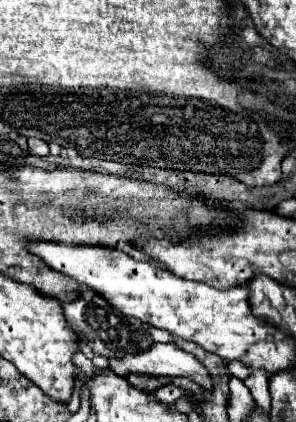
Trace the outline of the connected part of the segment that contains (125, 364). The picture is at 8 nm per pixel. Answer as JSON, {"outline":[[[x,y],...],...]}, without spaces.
{"outline":[[[156,343],[154,347],[150,347],[140,355],[110,359],[110,369],[120,377],[126,377],[128,373],[188,377],[198,385],[202,385],[204,389],[212,389],[212,377],[208,369],[192,353],[186,353],[176,345]]]}

